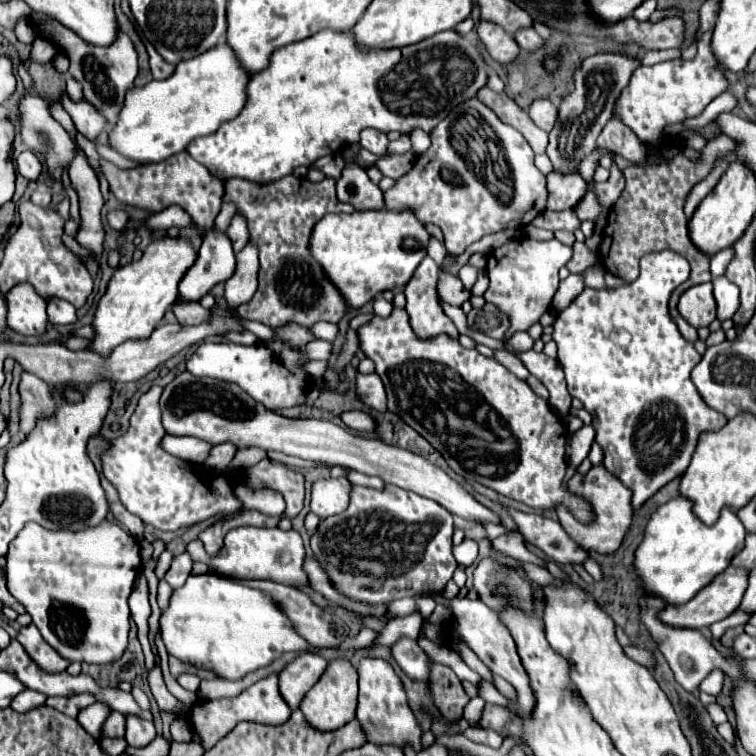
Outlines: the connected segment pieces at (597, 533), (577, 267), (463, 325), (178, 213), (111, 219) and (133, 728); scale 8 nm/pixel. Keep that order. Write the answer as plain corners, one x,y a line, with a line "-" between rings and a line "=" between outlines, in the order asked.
596,465
592,467
586,475
582,473
574,473
574,477
566,483
568,491
586,499
594,511
594,521
590,523
578,523
578,519
574,519
574,515
570,515
562,505
556,507
556,515
558,515
558,523
564,527
564,531
570,535
570,539
574,539
584,551
588,553
600,553
600,555
610,555
614,553
620,543
624,533
630,527
632,515
634,515
634,507
630,505
630,497
632,491
624,487
622,481
618,481
616,475
612,475
604,465
=
576,243
574,245
574,255
572,255
572,259
568,261
568,269
570,271
582,271
584,267
588,267
588,265
592,265
594,263
594,253
586,247
586,243
=
442,303
442,307
444,307
444,313
454,321
454,325
458,327
458,331
464,333
464,335
468,335
470,327
468,327
468,323
466,323
466,313
464,313
460,307
450,307
450,305
446,305
446,303
=
172,205
166,211
162,211
158,215
152,215
144,225
154,229
154,231
158,231
158,229
170,229
170,227
178,227
178,229
192,227
194,221
192,221
192,217
184,209
=
112,211
112,213
108,213
108,225
114,227
114,229
118,229
118,231
122,231
122,227
126,225
126,221
128,221
128,215
124,211
=
126,717
126,741
130,747
146,747
156,737
156,729
152,721
140,719
140,717

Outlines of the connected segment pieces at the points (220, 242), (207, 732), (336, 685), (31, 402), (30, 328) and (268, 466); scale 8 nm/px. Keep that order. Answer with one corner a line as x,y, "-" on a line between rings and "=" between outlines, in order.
216,229
204,231
198,259
178,285
178,301
200,301
216,283
224,283
232,275
234,265
230,239
=
272,673
248,689
244,689
240,695
230,697
230,699
216,699
216,701
206,701
198,703
190,709
188,721
196,729
196,733
202,737
202,743
206,749
210,749
218,739
222,739
228,731
232,731
240,721
252,721
252,723
266,723
266,725
282,725
290,717
290,707
278,693
278,675
=
330,661
330,667
322,679
304,695
300,711
304,719
318,731
334,731
344,727
356,715
356,695
358,695
358,673
348,661
=
22,371
20,375
18,393
20,393
20,409
18,409
20,431
30,433
34,429
38,415
50,415
56,403
52,399
52,391
46,385
46,381
28,371
=
18,283
6,293
8,325
20,335
40,335
48,327
46,301
28,283
=
264,459
258,465
246,469
242,473
242,477
252,487
268,485
272,489
278,489
284,495
284,501
286,501
286,517
294,519
302,511
304,477
296,469
290,469
290,467
282,465
282,463

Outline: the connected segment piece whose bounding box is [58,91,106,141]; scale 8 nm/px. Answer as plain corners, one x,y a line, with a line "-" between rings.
64,91
58,101
62,103
62,107
66,107
66,113
72,117
76,129
86,137
86,139
94,139
98,137
104,129
106,129
106,119
102,119
102,113
98,113
96,107
90,107
90,103
86,103
86,99
82,101
72,101
68,97
68,93

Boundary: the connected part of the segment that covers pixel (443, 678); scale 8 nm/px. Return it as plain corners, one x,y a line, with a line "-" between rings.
440,663
432,665
430,691
434,697
434,705
440,709
444,717
452,721
462,717
462,709
468,703
468,695
464,693
460,679
450,667
440,665

